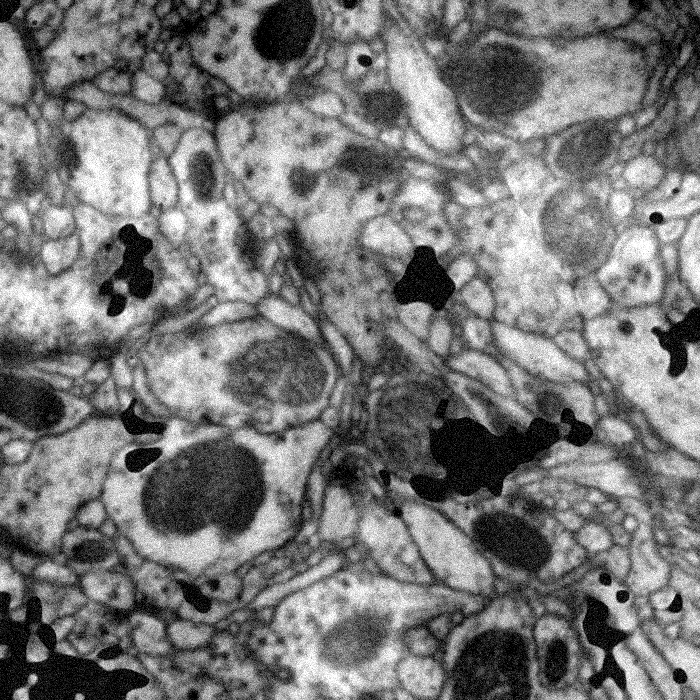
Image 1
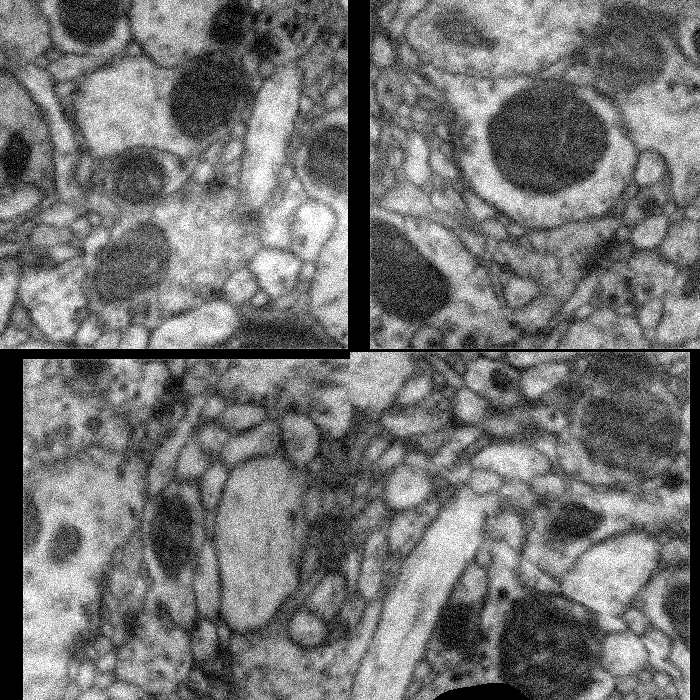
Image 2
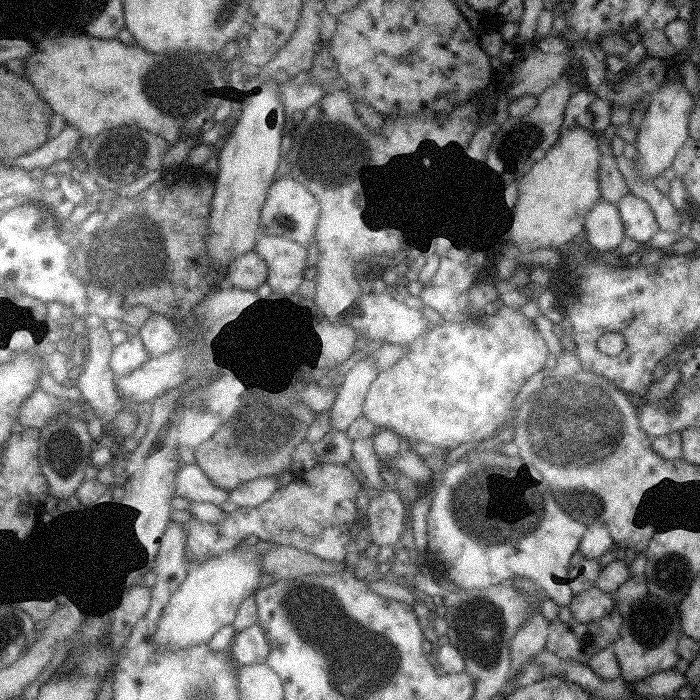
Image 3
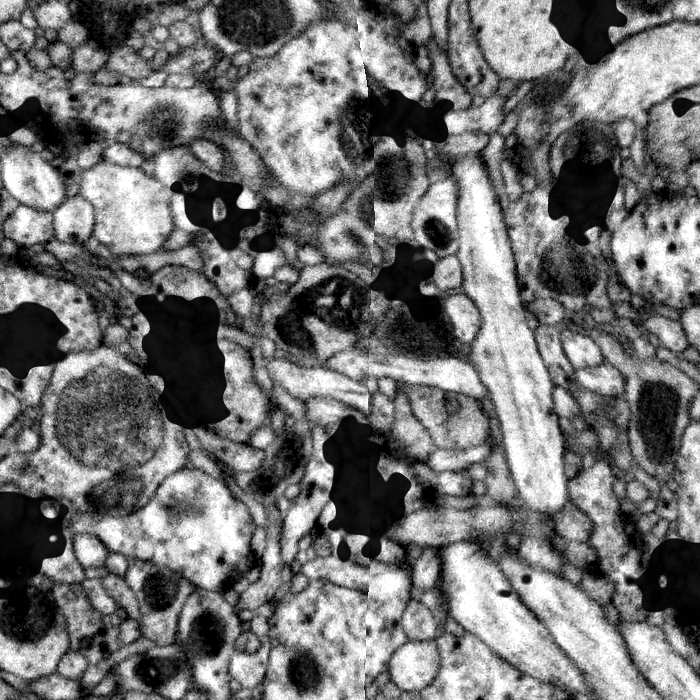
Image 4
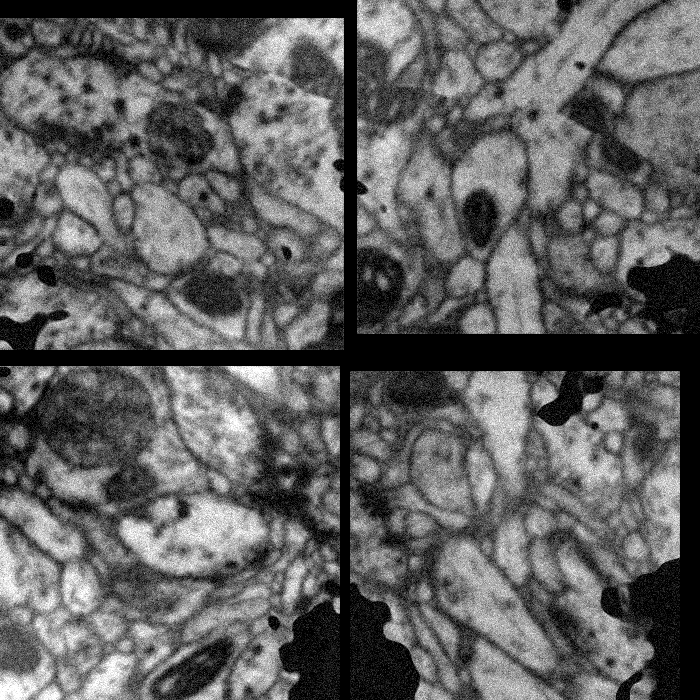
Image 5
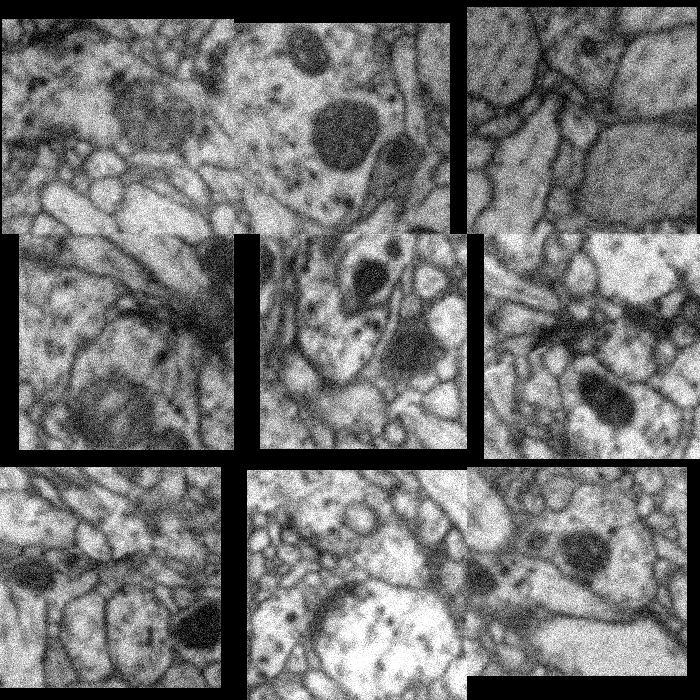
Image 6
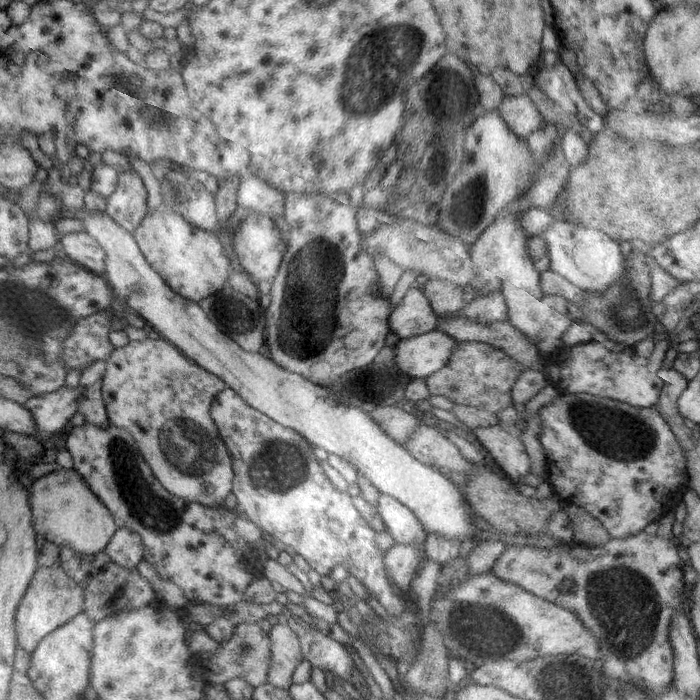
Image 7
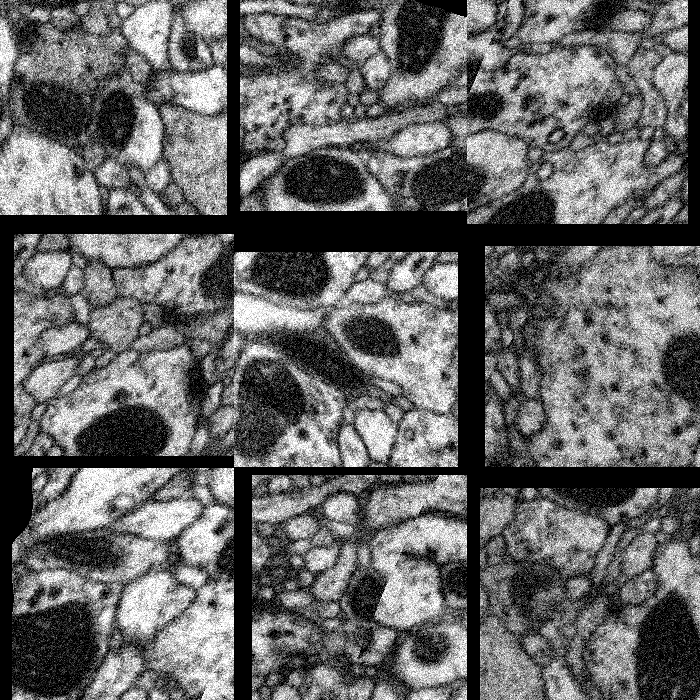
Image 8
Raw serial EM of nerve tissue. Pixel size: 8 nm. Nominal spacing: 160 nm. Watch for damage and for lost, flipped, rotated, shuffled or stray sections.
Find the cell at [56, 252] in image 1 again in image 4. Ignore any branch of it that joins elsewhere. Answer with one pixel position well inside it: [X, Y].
[74, 220]

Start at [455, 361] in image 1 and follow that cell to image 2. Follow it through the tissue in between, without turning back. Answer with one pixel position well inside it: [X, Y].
[533, 381]

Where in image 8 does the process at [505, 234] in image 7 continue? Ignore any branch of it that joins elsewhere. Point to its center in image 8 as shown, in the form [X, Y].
[208, 19]

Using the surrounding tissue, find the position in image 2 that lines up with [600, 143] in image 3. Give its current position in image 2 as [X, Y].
[281, 494]

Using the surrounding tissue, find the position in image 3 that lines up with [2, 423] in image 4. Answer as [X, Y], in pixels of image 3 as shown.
[680, 428]

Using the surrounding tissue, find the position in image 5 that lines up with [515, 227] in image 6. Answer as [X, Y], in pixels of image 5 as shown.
[560, 203]

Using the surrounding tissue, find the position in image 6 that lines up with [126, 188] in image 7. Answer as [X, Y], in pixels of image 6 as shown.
[114, 180]

